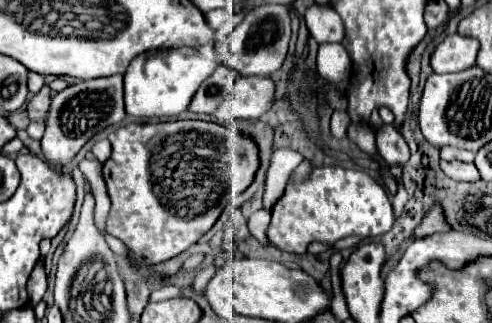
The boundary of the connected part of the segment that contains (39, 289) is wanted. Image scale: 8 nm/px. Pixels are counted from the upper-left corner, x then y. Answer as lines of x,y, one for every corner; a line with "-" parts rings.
40,257
36,267
32,269
27,283
27,291
30,299
30,305
35,307
42,299
46,292
46,269
44,269
44,259

